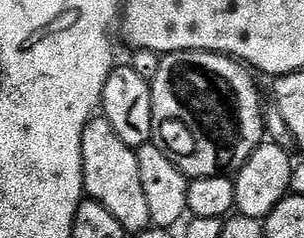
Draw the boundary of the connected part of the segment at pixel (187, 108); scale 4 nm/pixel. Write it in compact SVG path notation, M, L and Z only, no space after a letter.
M174 51L161 56L157 62L158 72L152 75L150 84L152 143L190 179L238 172L266 135L262 95L254 84L255 76L239 60L216 51Z

